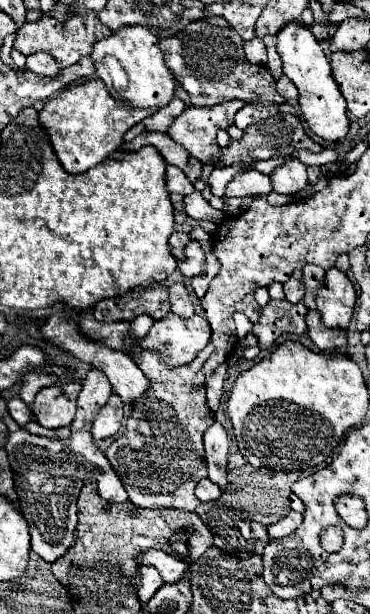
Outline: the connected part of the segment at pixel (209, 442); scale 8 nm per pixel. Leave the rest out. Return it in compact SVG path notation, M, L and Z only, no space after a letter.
M218 420L204 432L204 450L206 450L208 478L214 484L220 484L220 488L226 488L228 484L226 462L228 462L230 440Z

